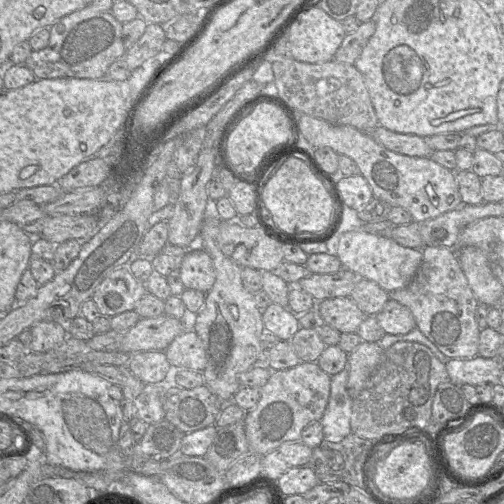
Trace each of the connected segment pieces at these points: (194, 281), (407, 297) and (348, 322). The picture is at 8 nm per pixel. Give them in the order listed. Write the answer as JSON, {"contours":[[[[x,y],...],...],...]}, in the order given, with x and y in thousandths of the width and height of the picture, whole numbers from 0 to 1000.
{"contours":[[[[385,494],[355,514],[355,544],[367,573],[411,581],[427,560],[427,532],[405,494]]],[[[883,488],[837,492],[837,518],[817,554],[802,571],[772,579],[782,593],[806,607],[817,621],[829,651],[887,710],[923,712],[948,704],[950,665],[954,653],[942,623],[952,599],[940,585],[907,510],[907,498]]],[[[694,589],[629,597],[627,611],[643,643],[665,651],[675,661],[706,659],[726,629]]]]}

